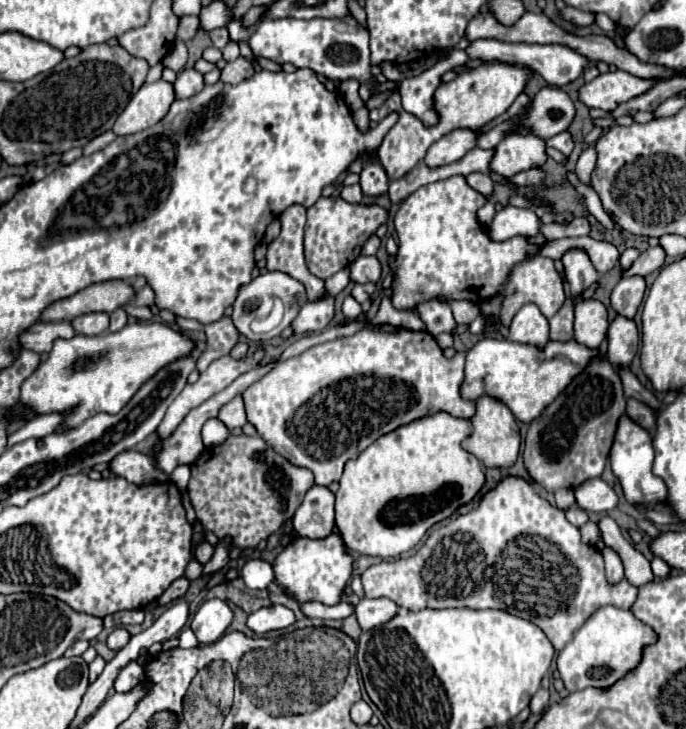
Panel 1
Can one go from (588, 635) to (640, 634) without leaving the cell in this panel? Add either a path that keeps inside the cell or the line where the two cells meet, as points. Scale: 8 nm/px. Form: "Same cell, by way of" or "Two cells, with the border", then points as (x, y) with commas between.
Same cell, by way of (614, 638)

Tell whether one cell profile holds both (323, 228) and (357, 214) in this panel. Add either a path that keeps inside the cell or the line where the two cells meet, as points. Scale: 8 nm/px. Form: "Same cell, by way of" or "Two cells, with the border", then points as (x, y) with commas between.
Same cell, by way of (335, 225)

